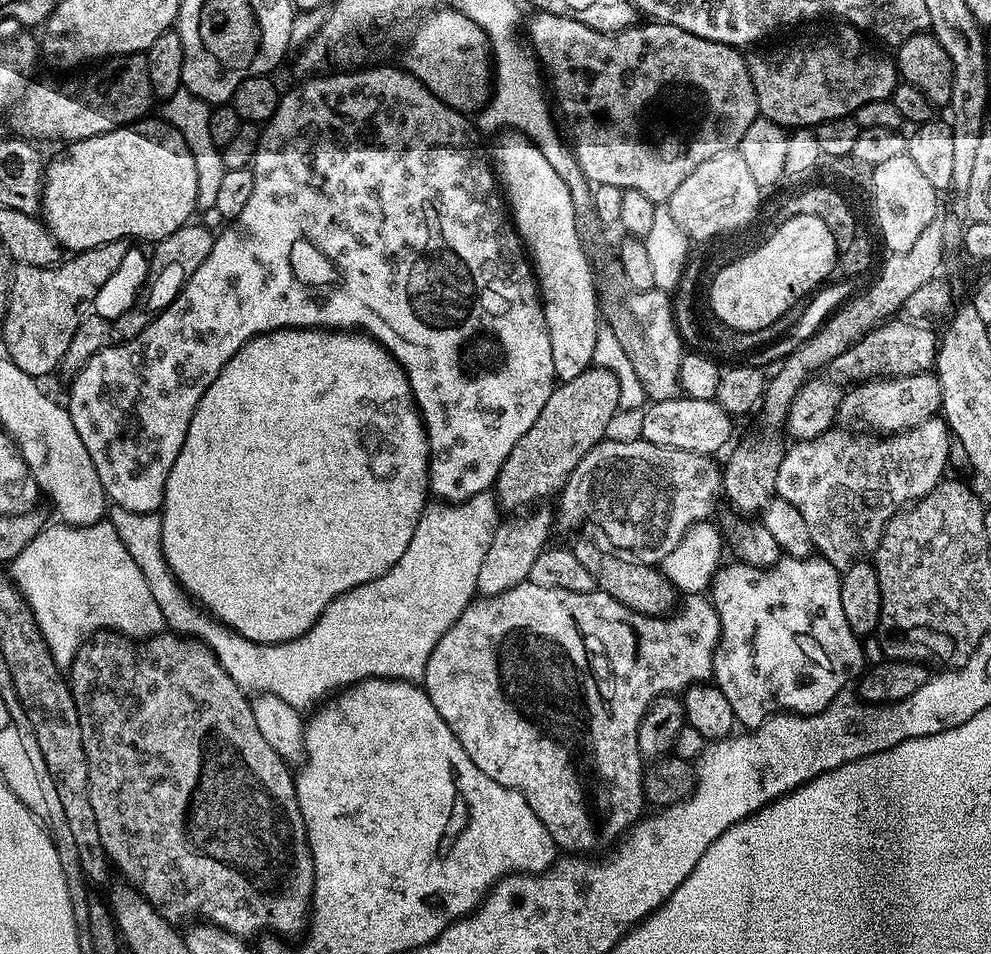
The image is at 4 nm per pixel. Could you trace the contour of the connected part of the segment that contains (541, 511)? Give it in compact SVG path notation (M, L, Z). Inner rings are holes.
M536 506L523 514L509 515L512 516L509 520L507 517L497 524L490 550L486 550L486 558L482 558L482 567L478 569L476 591L480 596L497 596L527 581L530 566L534 566L534 558L544 551L549 543L548 531L554 528L553 509L544 507L548 506Z

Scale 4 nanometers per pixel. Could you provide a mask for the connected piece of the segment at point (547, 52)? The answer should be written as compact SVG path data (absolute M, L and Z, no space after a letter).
M536 12L533 17L528 24L531 51L542 65L551 91L556 91L560 112L568 123L571 152L593 185L638 190L657 206L663 205L706 158L737 147L742 134L758 118L748 60L731 44L710 42L678 26L655 22L640 22L621 32L599 32L558 14Z

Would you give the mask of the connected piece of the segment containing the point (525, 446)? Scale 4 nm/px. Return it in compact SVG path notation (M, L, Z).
M589 366L578 378L557 383L550 398L546 398L546 406L542 406L542 414L534 418L534 426L518 438L514 450L506 454L502 470L498 470L494 492L499 507L524 510L547 501L544 500L547 496L555 497L570 478L574 466L605 439L606 426L620 409L618 378L610 370Z

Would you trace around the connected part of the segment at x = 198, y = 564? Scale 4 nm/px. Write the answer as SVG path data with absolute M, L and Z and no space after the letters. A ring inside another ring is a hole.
M280 328L246 342L202 394L190 418L186 442L166 478L164 507L159 513L162 550L176 580L209 616L242 634L242 638L250 638L250 642L290 642L318 622L335 596L386 575L396 565L406 554L410 538L414 538L429 496L428 435L400 363L377 340L359 330Z

